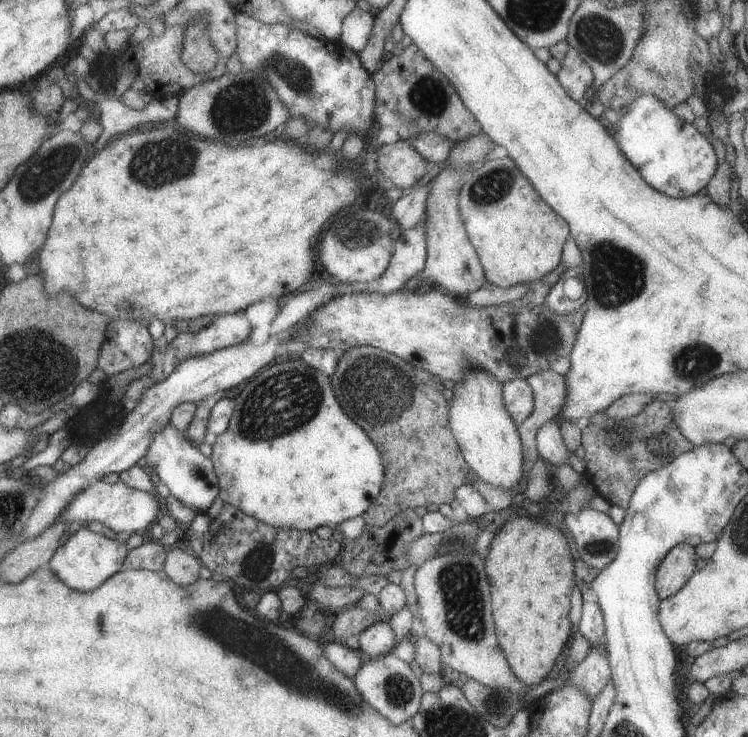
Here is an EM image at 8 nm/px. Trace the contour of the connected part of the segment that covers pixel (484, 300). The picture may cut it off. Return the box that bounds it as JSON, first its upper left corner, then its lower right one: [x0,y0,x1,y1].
[464,281,531,307]

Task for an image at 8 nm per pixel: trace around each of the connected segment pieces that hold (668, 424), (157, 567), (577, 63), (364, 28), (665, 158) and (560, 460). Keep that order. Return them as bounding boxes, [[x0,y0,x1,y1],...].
[[582,399,693,509],[123,540,167,571],[556,46,594,102],[338,7,374,53],[607,94,717,199],[535,422,571,471]]

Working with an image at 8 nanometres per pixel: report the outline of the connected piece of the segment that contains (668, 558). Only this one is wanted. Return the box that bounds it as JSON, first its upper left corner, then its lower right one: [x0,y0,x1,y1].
[655,542,697,599]

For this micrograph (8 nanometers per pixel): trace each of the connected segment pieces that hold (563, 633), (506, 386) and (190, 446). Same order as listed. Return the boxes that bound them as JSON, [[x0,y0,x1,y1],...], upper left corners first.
[[485,515,573,689],[502,378,533,425],[145,424,218,514]]

